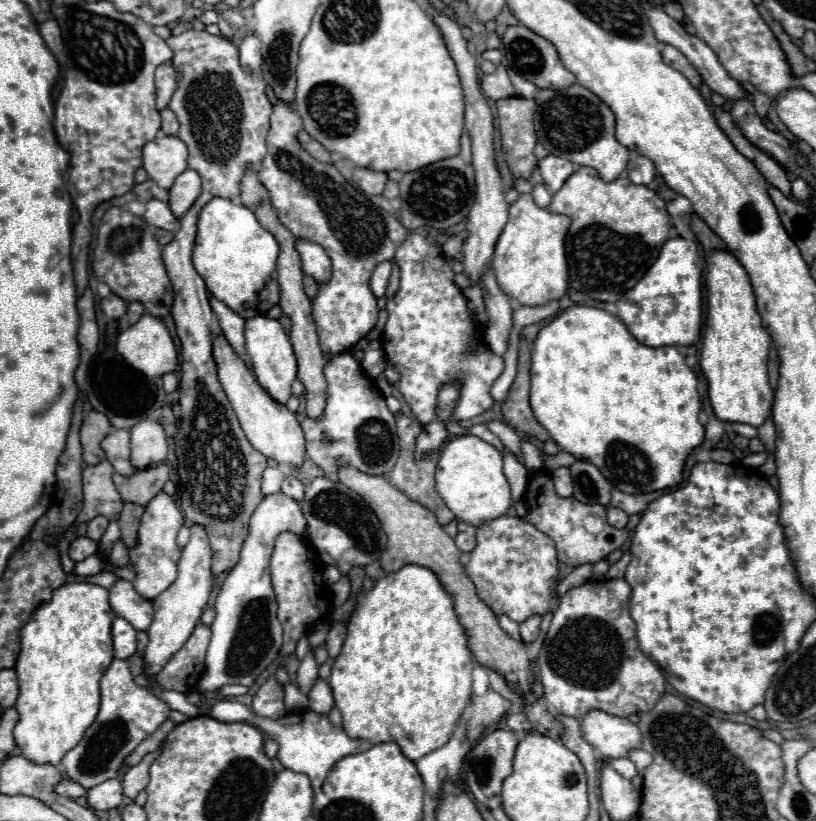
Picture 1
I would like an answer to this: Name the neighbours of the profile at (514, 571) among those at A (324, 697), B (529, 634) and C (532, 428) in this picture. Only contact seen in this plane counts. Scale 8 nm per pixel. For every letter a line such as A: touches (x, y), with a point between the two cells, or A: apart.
A: apart
B: touches (530, 616)
C: apart

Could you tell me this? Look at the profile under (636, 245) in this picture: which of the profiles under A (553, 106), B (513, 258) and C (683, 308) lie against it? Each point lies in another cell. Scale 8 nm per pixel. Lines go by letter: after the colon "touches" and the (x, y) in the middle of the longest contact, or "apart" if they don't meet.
A: touches (598, 173)
B: touches (564, 241)
C: touches (644, 273)

